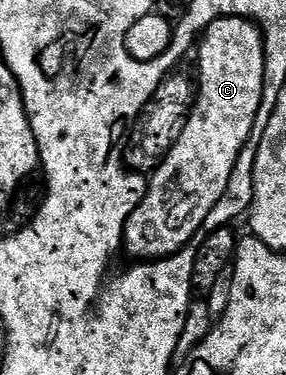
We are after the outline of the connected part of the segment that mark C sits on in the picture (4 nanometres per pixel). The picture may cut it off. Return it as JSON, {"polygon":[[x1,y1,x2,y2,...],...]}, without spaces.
{"polygon":[[221,17,207,27,201,42,198,69,203,77,198,88,197,102,190,110,190,118,182,126,176,148,161,158,157,164,158,170,147,184,144,199,126,220,125,252,130,252,134,259,142,263,173,257,175,253,187,248,194,236,197,238,203,232,208,215,216,203,220,203,220,195,228,191,228,179,232,179,236,159,240,151,244,151,244,143,248,143,248,135,252,135,252,127,260,111,266,62,266,44,262,41,261,29,248,17]]}

